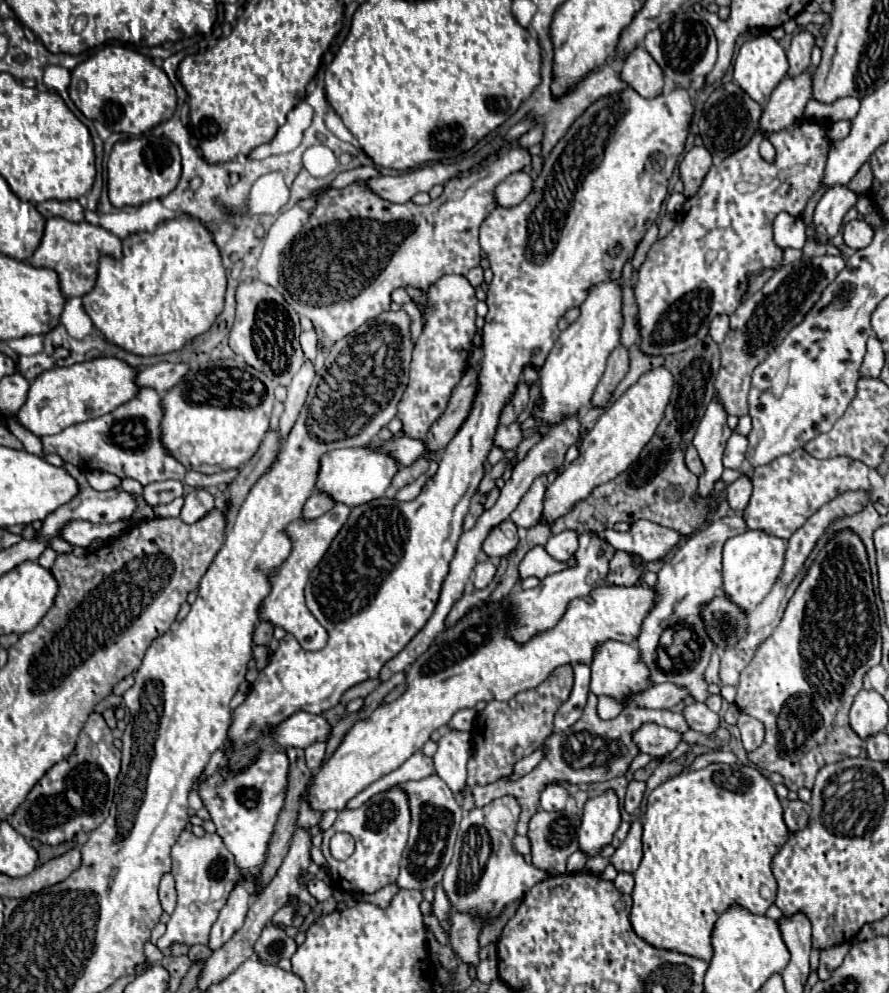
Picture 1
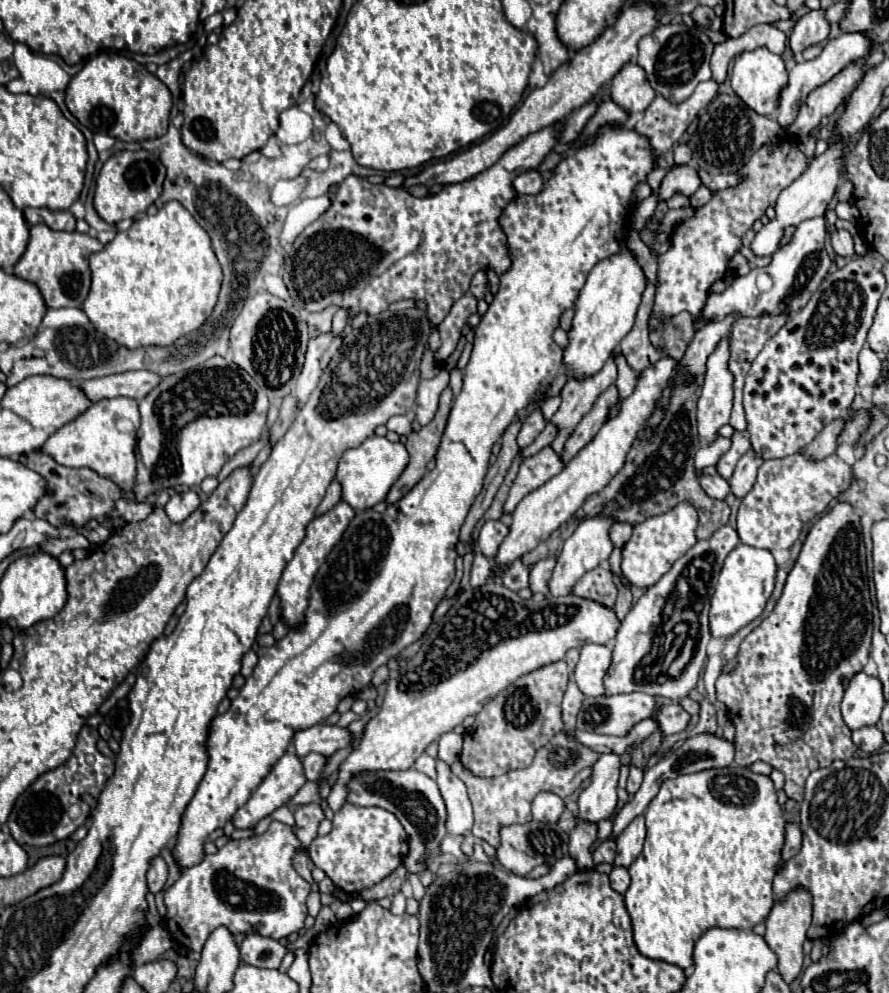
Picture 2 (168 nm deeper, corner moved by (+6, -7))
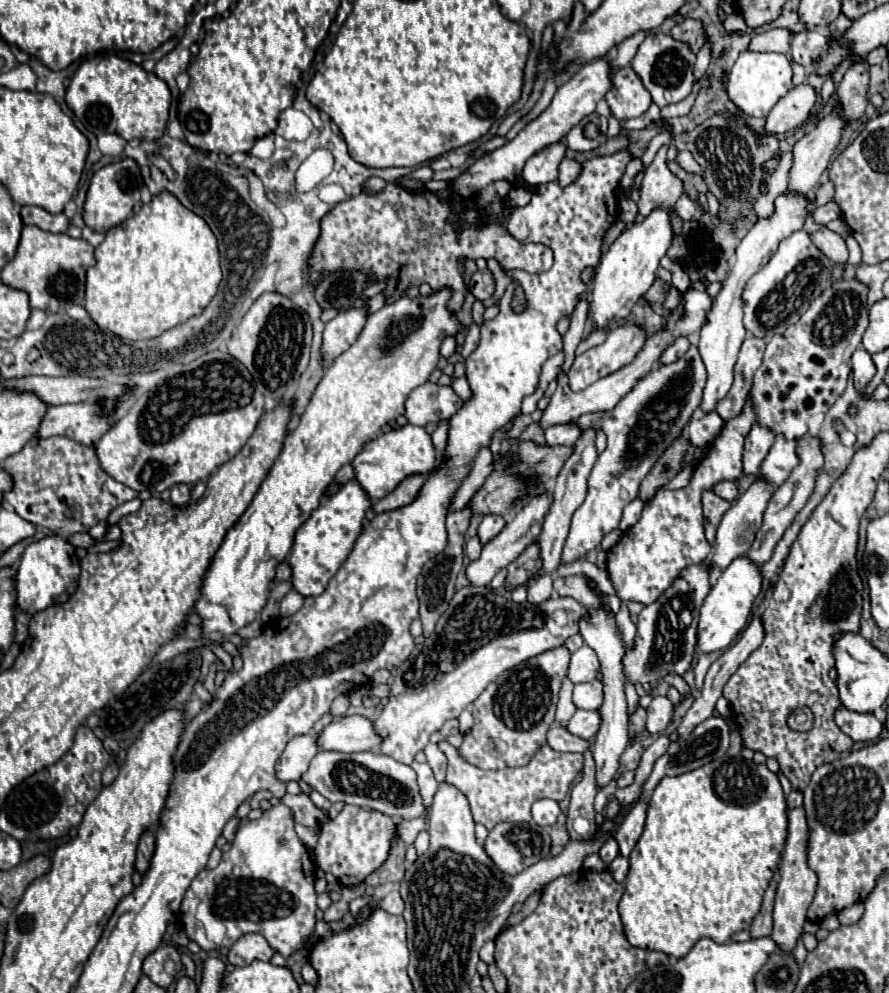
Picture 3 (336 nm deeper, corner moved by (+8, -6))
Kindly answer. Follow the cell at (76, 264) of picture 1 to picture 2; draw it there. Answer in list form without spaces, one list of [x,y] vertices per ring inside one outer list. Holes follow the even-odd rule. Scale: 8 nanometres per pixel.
[[[37,224],[31,228],[31,238],[25,254],[15,264],[15,274],[39,286],[47,308],[67,308],[67,306],[81,308],[81,304],[89,294],[89,284],[91,284],[89,256],[99,250],[103,250],[103,244],[89,234],[81,234],[77,230],[57,232],[51,230],[49,226]]]

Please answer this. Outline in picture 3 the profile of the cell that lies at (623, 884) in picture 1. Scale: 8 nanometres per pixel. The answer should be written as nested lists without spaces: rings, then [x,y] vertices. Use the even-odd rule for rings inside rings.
[[[617,855],[617,857],[611,861],[609,871],[611,871],[611,875],[613,875],[613,879],[615,879],[617,883],[623,883],[625,877],[627,877],[627,871],[629,871],[629,859]]]

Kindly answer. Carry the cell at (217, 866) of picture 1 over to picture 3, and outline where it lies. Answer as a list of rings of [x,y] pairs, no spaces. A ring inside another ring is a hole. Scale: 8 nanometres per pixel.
[[[283,803],[263,811],[255,821],[247,821],[235,833],[235,841],[229,851],[223,853],[221,863],[215,869],[203,869],[187,889],[181,903],[181,923],[191,941],[197,941],[203,951],[219,949],[207,939],[203,925],[195,919],[195,911],[203,899],[213,903],[211,911],[223,919],[227,933],[223,947],[231,947],[245,933],[259,933],[267,943],[289,959],[297,953],[305,939],[315,929],[317,893],[313,887],[313,863],[309,851],[299,841],[293,829],[291,809]],[[307,861],[307,875],[303,863]]]

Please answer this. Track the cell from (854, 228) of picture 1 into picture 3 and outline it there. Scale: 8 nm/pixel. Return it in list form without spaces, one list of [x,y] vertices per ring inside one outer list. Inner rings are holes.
[[[827,227],[811,233],[811,241],[831,261],[847,261],[847,245],[845,245],[845,241],[837,233],[829,231]]]

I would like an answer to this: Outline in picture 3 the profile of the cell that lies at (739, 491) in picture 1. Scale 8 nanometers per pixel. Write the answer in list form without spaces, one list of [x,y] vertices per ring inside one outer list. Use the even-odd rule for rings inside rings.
[[[755,423],[745,439],[745,453],[743,453],[743,473],[757,475],[761,461],[767,457],[771,445],[775,441],[775,433],[765,429],[763,425]]]

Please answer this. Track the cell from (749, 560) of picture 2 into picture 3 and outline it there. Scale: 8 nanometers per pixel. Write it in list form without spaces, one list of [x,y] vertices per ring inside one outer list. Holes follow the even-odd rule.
[[[737,557],[717,579],[717,583],[711,587],[709,595],[703,601],[699,625],[697,625],[697,649],[701,653],[713,653],[727,649],[739,631],[747,625],[747,619],[751,615],[751,607],[755,597],[761,591],[761,571],[747,559]]]

